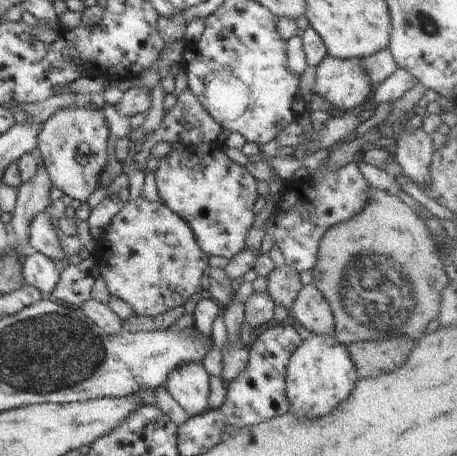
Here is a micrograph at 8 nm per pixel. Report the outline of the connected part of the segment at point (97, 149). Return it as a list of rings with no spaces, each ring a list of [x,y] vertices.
[[[63,107],[42,123],[37,151],[51,185],[73,198],[75,203],[87,202],[98,187],[100,175],[107,164],[107,140],[110,131],[101,110],[89,107]]]

